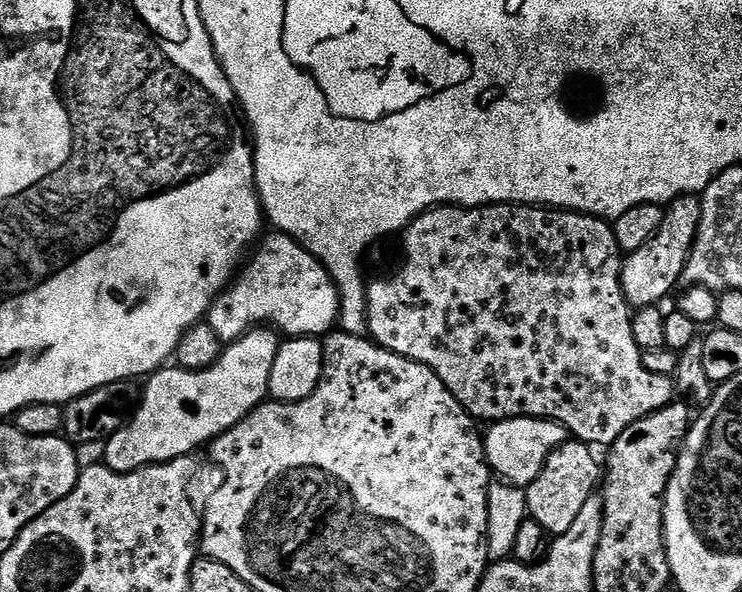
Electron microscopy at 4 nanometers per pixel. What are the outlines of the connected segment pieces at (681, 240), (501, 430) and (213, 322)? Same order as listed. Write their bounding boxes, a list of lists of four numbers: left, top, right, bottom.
[[620,196,701,309],[483,416,570,489],[206,230,340,342]]

